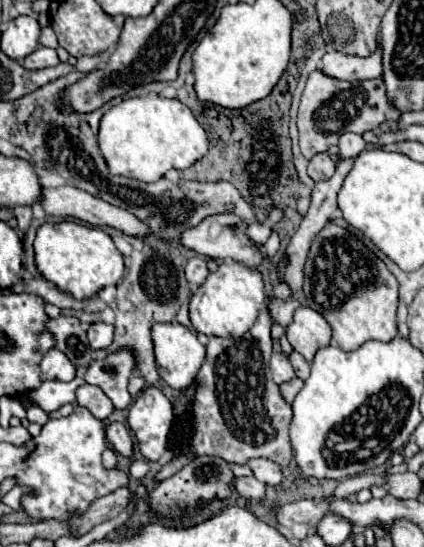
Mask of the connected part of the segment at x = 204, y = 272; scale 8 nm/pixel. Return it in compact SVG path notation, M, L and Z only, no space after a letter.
M192 257L188 263L186 263L186 279L192 287L198 287L206 281L208 277L208 267L206 267L206 261L202 257Z

